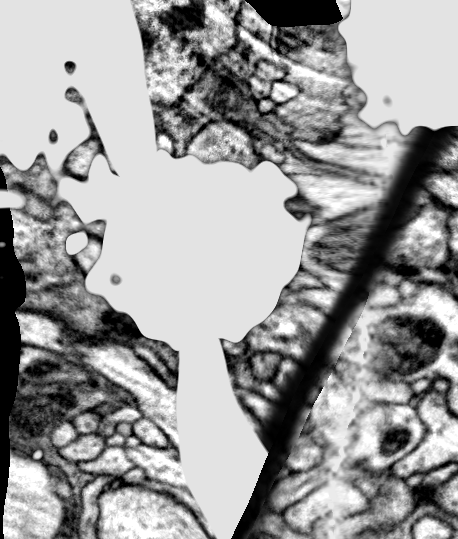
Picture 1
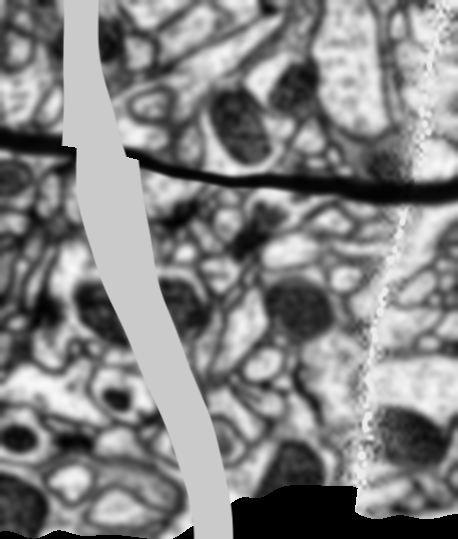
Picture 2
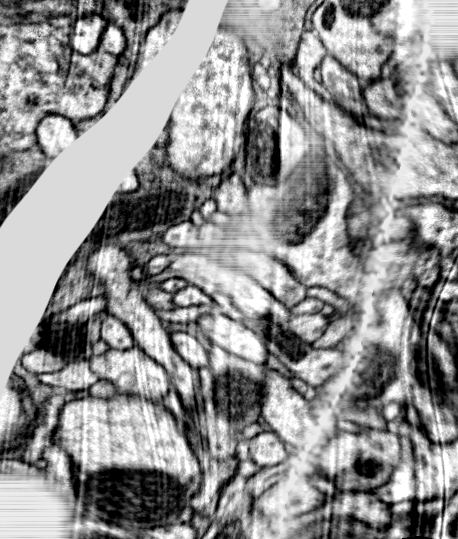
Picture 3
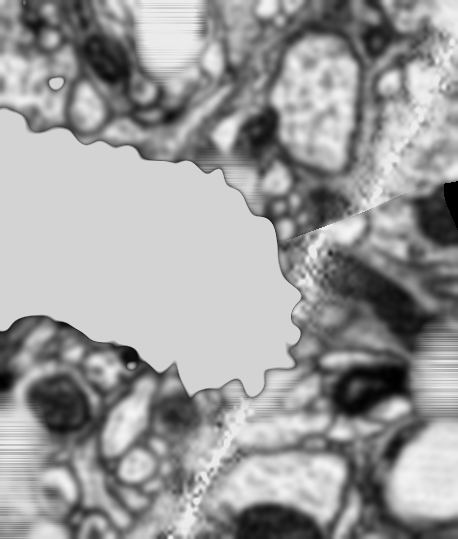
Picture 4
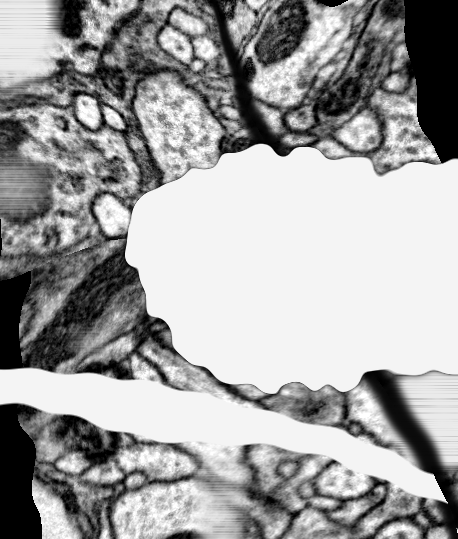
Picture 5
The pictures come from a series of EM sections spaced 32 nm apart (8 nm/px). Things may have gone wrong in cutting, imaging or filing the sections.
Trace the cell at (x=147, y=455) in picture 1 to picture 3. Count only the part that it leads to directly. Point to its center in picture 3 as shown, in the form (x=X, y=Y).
(x=132, y=372)

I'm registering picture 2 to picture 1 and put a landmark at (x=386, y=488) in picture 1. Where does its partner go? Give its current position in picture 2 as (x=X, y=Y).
(x=122, y=440)

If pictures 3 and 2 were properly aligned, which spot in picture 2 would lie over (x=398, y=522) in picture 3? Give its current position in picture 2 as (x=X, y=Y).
(x=86, y=442)

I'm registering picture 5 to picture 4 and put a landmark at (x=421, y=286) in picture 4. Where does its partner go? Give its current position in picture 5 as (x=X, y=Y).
(x=74, y=275)

